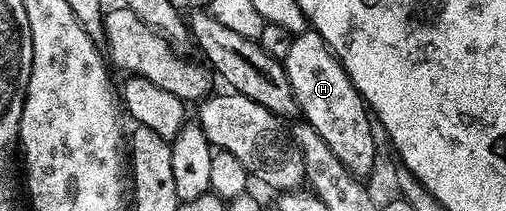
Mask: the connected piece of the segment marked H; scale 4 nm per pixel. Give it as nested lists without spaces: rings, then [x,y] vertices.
[[[312,30],[298,32],[294,35],[291,50],[283,63],[304,123],[310,124],[319,134],[319,138],[323,138],[323,142],[327,142],[327,146],[331,146],[335,158],[339,158],[339,162],[343,162],[343,166],[347,166],[347,170],[352,176],[365,178],[365,175],[372,170],[373,163],[377,160],[377,140],[373,137],[375,124],[371,119],[371,113],[364,98],[357,93],[351,78],[345,73],[345,67],[330,52],[328,46],[323,42],[323,38]]]

